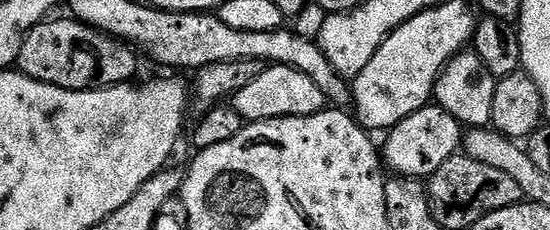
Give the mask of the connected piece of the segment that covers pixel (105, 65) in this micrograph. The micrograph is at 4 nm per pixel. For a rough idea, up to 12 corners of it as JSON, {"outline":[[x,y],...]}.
{"outline":[[77,19],[22,37],[18,71],[74,92],[136,79],[134,47]]}

